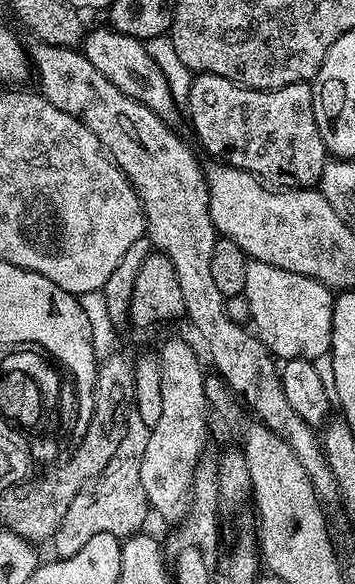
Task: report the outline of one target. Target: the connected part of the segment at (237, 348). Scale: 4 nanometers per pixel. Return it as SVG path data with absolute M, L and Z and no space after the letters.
M35 41L33 45L34 47L32 45L29 47L28 53L36 82L38 78L37 89L42 97L56 104L60 112L68 112L73 118L79 118L84 128L88 128L88 132L92 132L92 136L100 140L103 150L122 169L122 175L127 178L132 189L138 194L138 199L142 201L142 211L146 217L146 234L153 249L165 254L172 268L176 268L180 296L184 296L185 317L187 319L190 317L191 324L198 329L198 334L202 337L207 352L210 353L210 362L218 369L215 370L217 377L221 378L231 391L237 392L240 398L242 393L241 401L243 403L246 401L250 405L251 412L258 417L255 419L261 425L268 427L273 434L279 434L288 443L296 460L300 460L301 467L308 474L308 480L319 499L337 499L336 476L332 476L332 468L328 468L326 452L322 448L315 427L309 426L304 420L300 420L300 416L296 416L292 404L288 404L288 396L284 396L280 370L270 350L256 333L247 329L243 323L231 320L222 293L216 289L216 280L212 276L212 248L216 231L210 215L204 166L198 163L197 156L166 127L167 119L163 115L152 112L144 104L132 100L132 96L124 96L124 92L120 92L116 84L112 84L112 80L104 76L104 72L96 72L96 68L92 68L92 64L81 49L53 46L39 41Z

